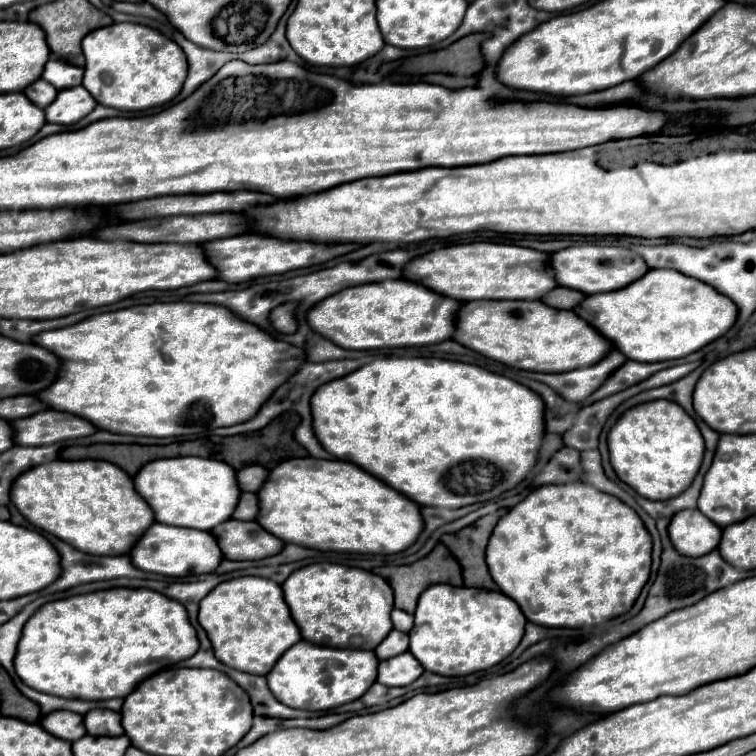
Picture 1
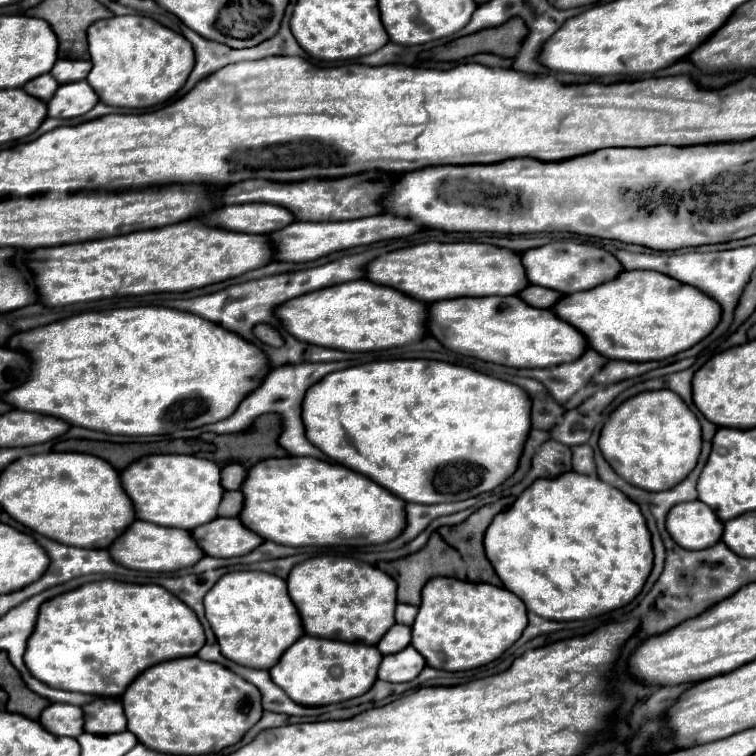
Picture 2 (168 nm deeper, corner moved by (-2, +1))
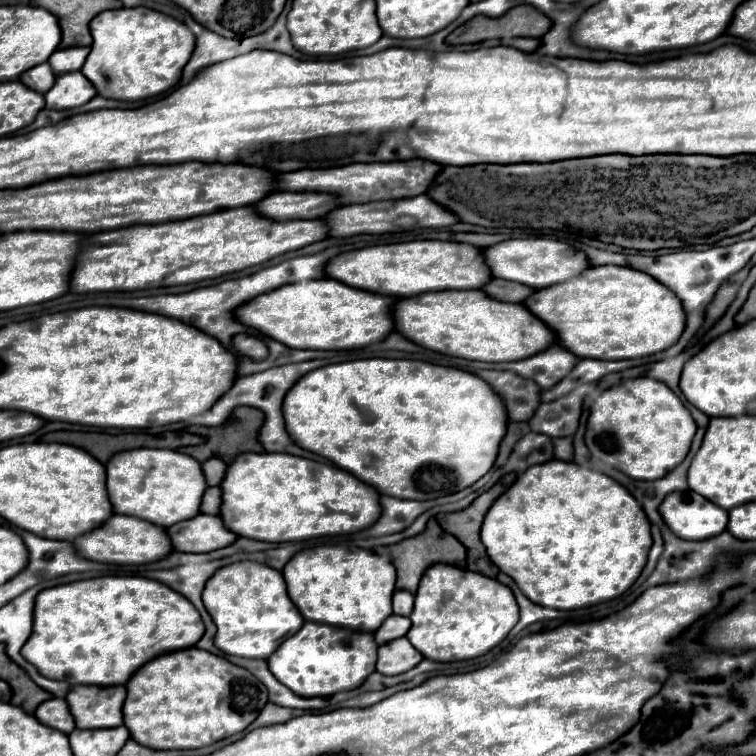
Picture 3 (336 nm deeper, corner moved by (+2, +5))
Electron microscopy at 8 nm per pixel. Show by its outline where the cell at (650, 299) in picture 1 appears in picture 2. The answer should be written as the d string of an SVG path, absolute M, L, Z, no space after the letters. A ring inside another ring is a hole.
M625 270L601 286L563 296L557 304L553 304L551 312L577 328L585 336L587 346L597 350L601 356L627 362L649 362L675 356L677 352L695 346L713 330L713 326L717 326L717 302L705 298L701 290L693 290L693 286L685 286L655 270Z

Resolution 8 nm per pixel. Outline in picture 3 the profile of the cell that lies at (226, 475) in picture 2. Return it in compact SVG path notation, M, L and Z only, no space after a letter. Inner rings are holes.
M211 458L211 460L203 462L203 472L205 472L205 478L207 478L209 486L219 486L225 478L227 464L221 458Z

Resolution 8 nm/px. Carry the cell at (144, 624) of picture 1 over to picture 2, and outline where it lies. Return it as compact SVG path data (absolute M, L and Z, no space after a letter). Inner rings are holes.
M117 580L89 582L41 604L37 626L27 642L25 664L31 674L51 688L93 696L121 696L149 666L163 660L195 656L205 644L205 632L195 612L157 584L127 584Z

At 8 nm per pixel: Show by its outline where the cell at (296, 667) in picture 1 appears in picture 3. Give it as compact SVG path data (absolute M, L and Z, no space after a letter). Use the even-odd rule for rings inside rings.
M305 622L303 628L287 638L267 660L269 670L279 678L279 682L303 698L333 696L337 692L359 688L367 676L375 672L375 662L377 642L373 634L353 632L343 638L333 638L329 626L319 626L315 622Z

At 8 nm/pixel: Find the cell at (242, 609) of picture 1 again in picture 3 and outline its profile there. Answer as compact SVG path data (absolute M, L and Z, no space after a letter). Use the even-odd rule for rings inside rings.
M237 562L219 568L205 584L203 604L217 626L215 646L241 658L269 658L305 622L287 596L283 574L259 562Z

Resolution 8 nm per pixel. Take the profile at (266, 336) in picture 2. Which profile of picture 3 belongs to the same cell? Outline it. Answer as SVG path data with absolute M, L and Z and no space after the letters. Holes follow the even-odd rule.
M247 332L237 334L233 338L233 344L235 344L235 350L237 352L241 352L245 356L251 356L253 360L263 360L265 356L269 356L267 344L261 338L253 336L253 334L247 334Z

